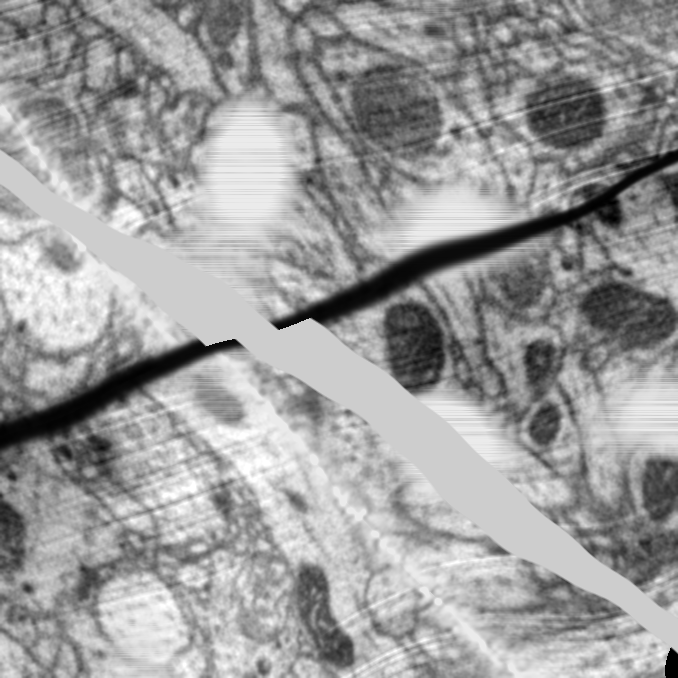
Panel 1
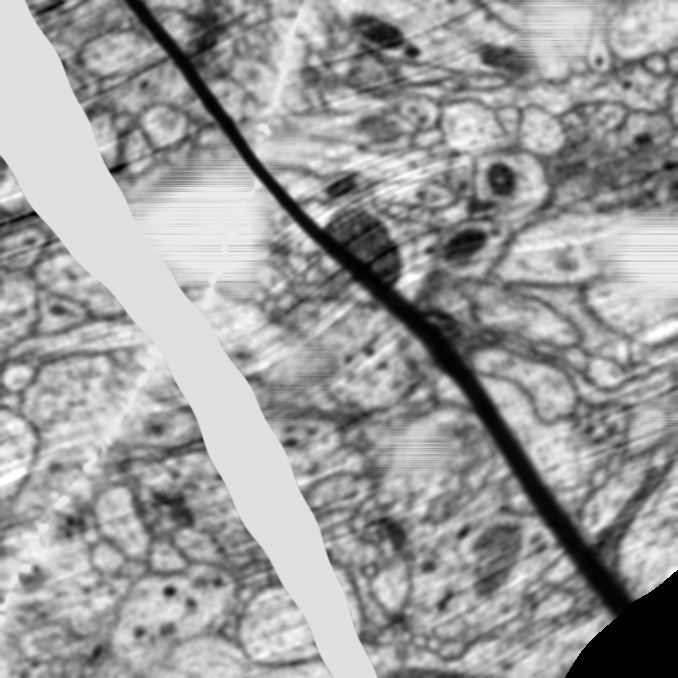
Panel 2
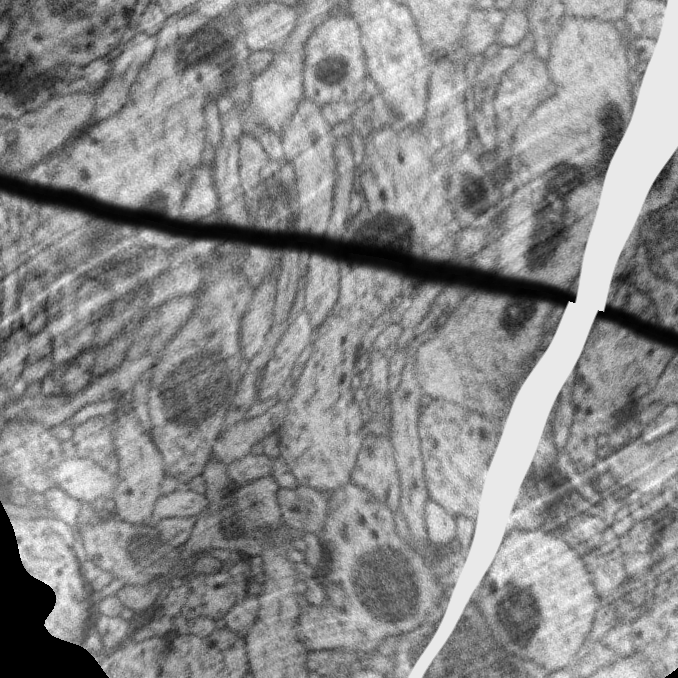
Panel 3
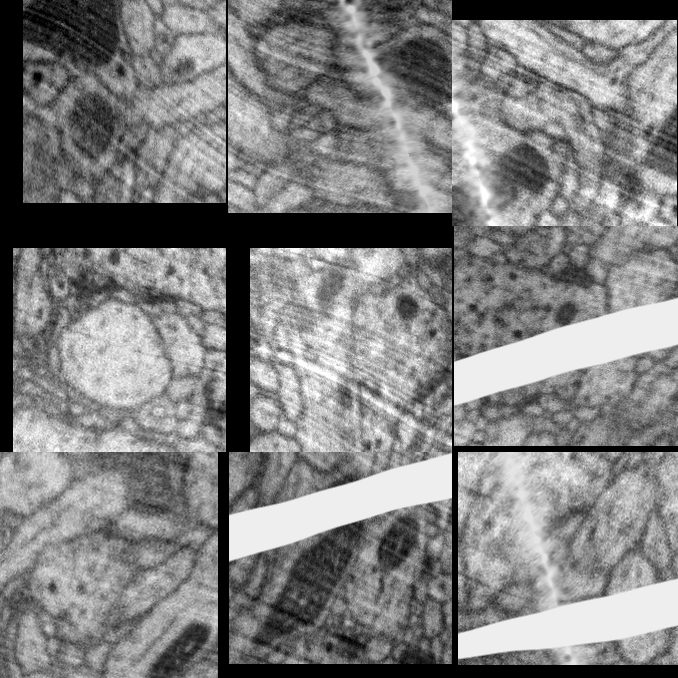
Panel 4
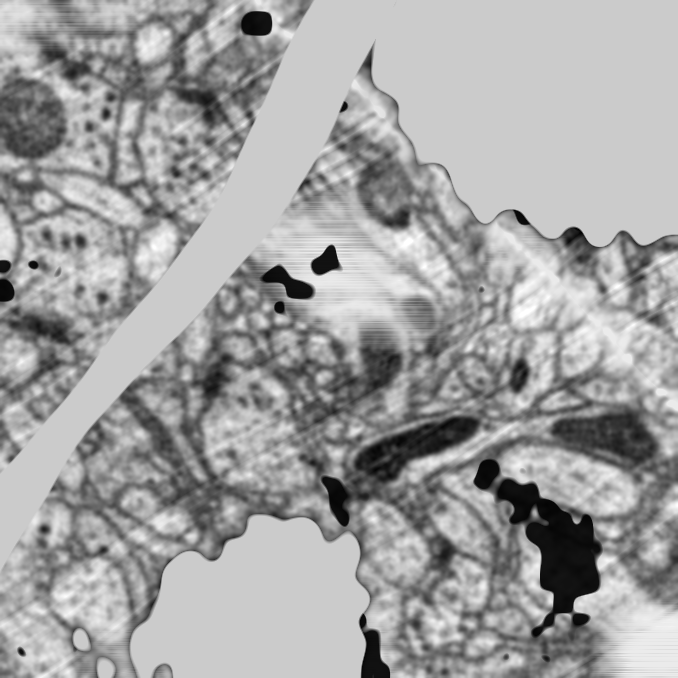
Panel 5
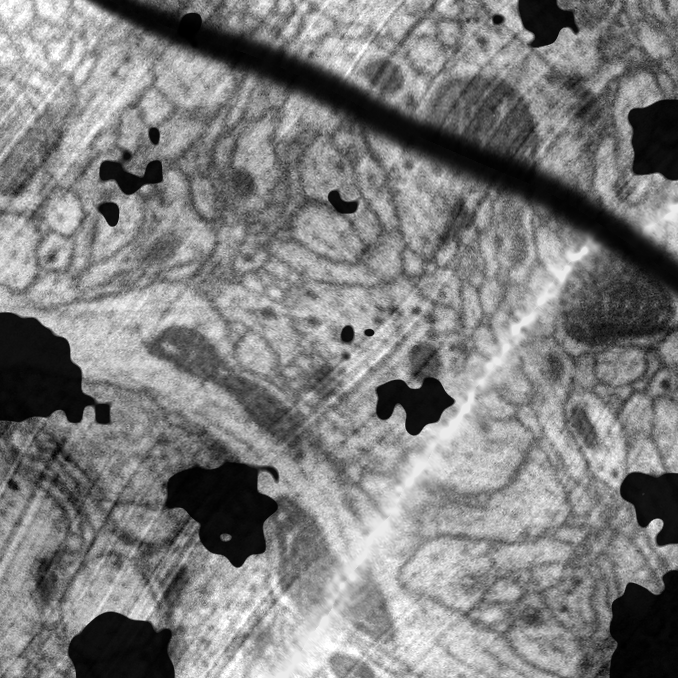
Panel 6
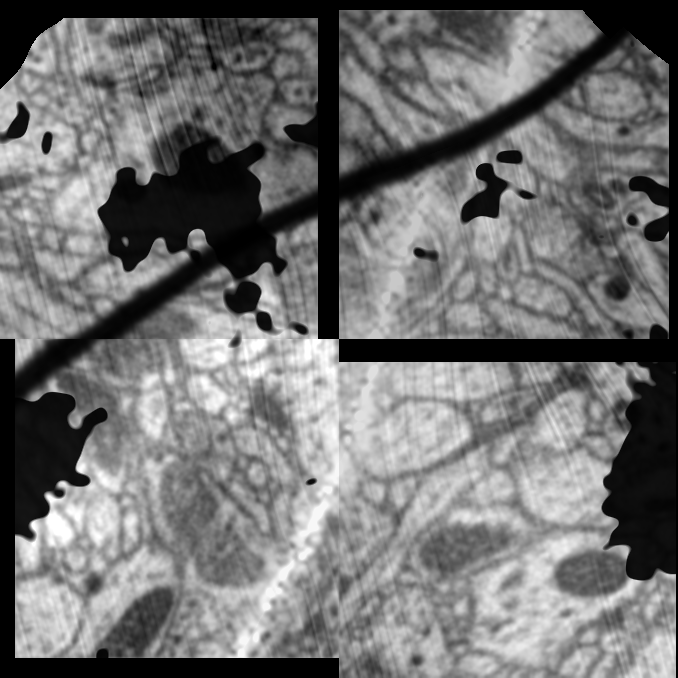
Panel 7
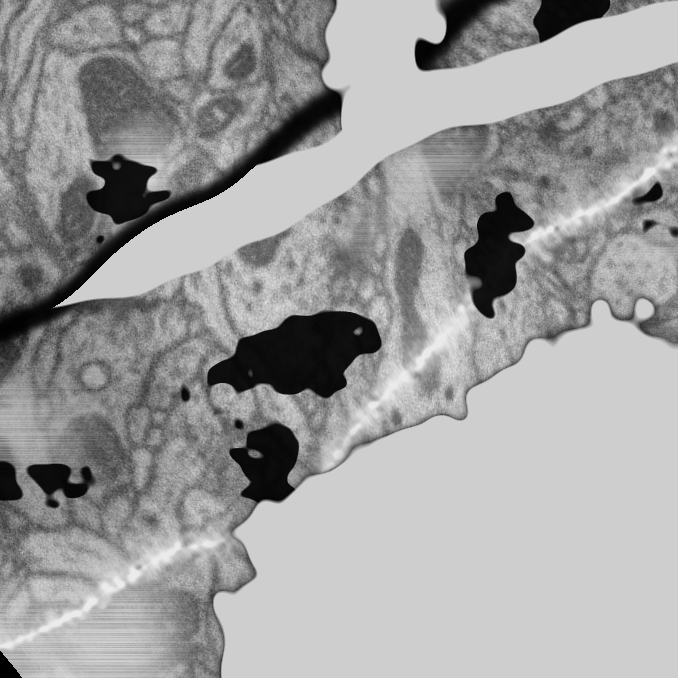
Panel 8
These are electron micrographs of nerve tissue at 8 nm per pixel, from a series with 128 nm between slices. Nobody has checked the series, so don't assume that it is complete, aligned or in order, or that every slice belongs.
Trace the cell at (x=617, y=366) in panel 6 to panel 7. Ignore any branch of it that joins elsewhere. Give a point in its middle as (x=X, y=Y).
(x=491, y=226)

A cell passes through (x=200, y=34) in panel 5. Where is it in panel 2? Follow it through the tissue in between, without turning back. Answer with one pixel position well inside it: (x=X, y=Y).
(x=139, y=154)

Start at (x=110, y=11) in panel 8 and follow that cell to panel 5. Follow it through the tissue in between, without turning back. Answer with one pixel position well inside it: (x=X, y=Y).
(x=666, y=270)

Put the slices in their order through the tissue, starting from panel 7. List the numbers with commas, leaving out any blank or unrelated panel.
7, 4, 6, 8, 1, 3, 2, 5

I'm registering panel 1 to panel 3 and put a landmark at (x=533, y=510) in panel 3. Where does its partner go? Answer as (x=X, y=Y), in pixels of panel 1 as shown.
(x=112, y=353)

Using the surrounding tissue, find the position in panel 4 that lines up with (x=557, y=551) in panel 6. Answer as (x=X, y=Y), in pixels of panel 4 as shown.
(x=31, y=609)

